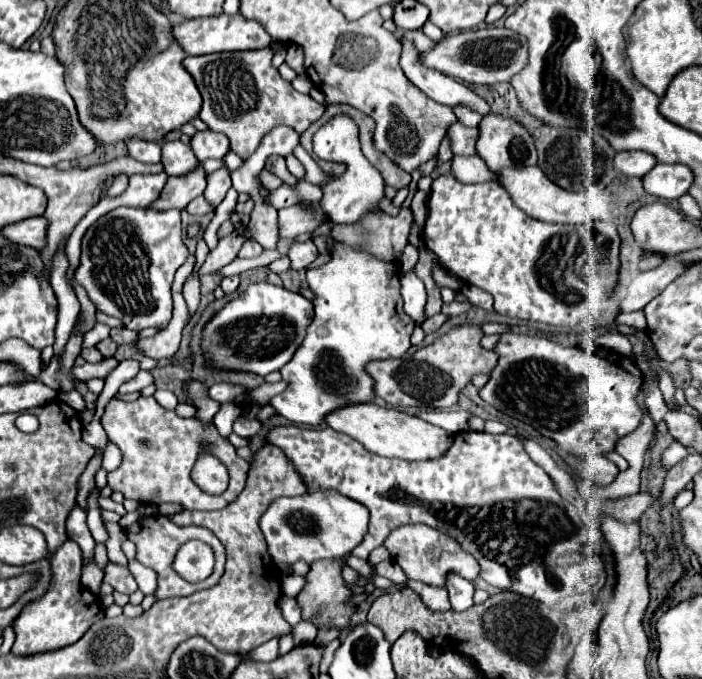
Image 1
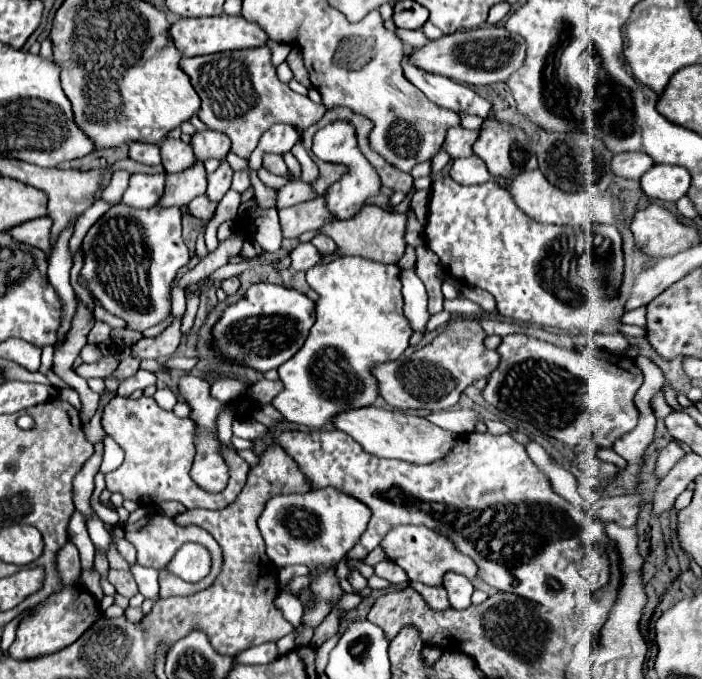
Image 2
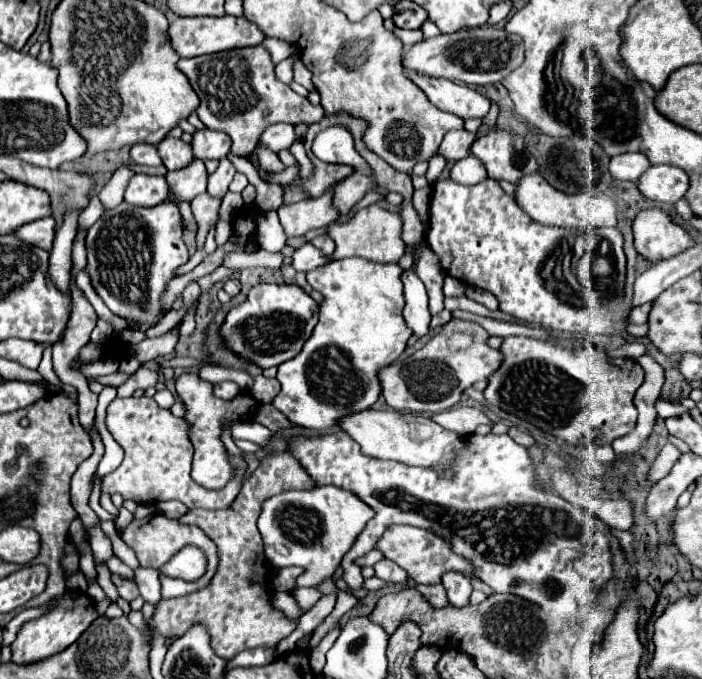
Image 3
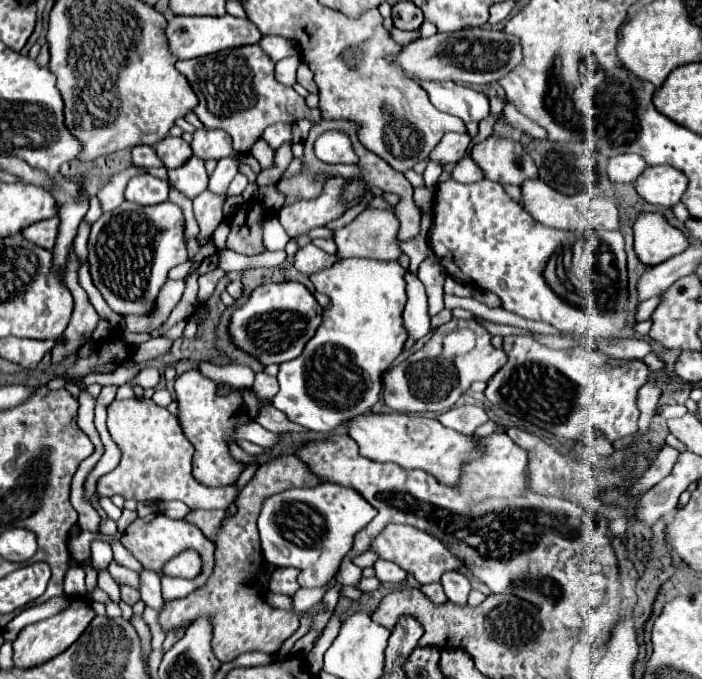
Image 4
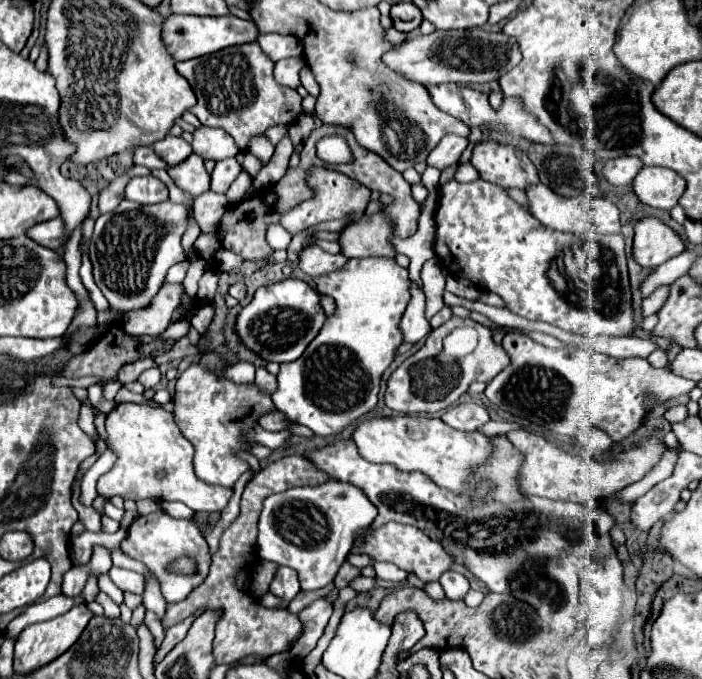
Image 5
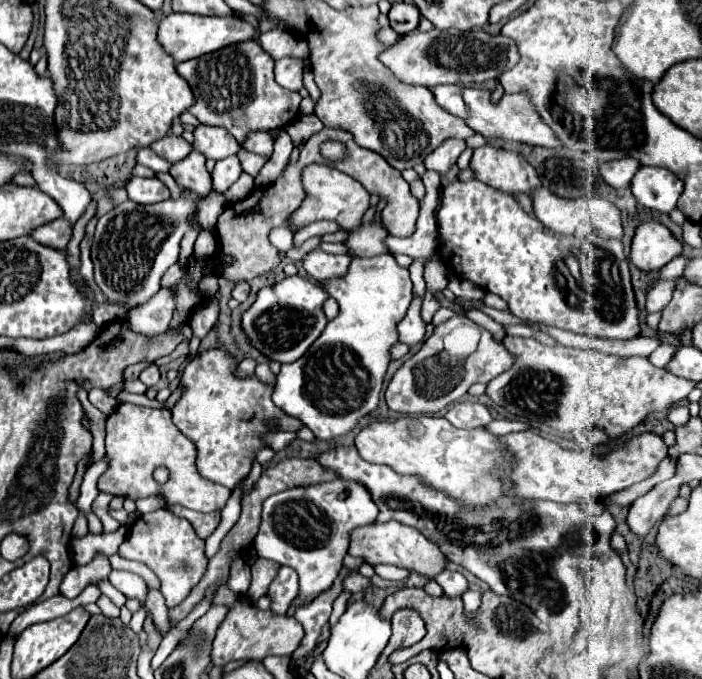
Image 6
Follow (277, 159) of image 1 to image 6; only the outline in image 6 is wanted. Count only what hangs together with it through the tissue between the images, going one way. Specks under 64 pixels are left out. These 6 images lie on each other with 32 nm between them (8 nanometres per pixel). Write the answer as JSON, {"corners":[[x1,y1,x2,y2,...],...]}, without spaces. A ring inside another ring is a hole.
{"corners":[[252,132,248,136,248,140,244,142,244,148,248,152,254,152,254,154,260,154,260,156,266,156,270,158,272,156,272,136,268,132]]}

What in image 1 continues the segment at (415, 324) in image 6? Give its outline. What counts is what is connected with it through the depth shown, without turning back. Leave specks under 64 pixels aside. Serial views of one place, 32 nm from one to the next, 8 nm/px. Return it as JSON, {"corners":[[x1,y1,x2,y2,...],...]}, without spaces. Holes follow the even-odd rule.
{"corners":[[412,270,400,274,400,284,402,284,404,312,414,320,416,326,422,326,422,322,424,322,424,304,426,304,424,284,418,280,418,276]]}

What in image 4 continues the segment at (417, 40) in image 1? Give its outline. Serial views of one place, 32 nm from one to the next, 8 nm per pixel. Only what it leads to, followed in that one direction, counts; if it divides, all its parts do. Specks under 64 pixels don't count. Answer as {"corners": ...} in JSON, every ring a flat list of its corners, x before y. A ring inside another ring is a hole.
{"corners":[[393,27,390,30,390,36,395,42,398,42,398,44,407,45,410,42,412,42,413,40,415,40,417,37,419,37,420,33,418,30,403,31,403,30]]}

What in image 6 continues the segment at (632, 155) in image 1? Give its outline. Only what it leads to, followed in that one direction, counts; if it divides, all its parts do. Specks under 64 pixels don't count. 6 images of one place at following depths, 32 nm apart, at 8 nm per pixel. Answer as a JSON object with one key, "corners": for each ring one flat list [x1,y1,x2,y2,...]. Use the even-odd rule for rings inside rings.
{"corners":[[620,158,604,162,600,166,600,174,612,188,628,188,640,166,642,164,636,158]]}

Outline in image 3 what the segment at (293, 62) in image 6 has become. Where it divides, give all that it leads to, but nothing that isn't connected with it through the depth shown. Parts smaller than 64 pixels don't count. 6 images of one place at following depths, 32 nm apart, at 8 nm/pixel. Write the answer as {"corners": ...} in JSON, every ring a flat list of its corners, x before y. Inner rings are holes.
{"corners":[[286,58,286,60,282,60,278,66,276,66,276,76,278,76,278,80,280,82,284,82,284,84,290,84,292,82,292,76,294,76,294,72,292,72,292,58]]}

